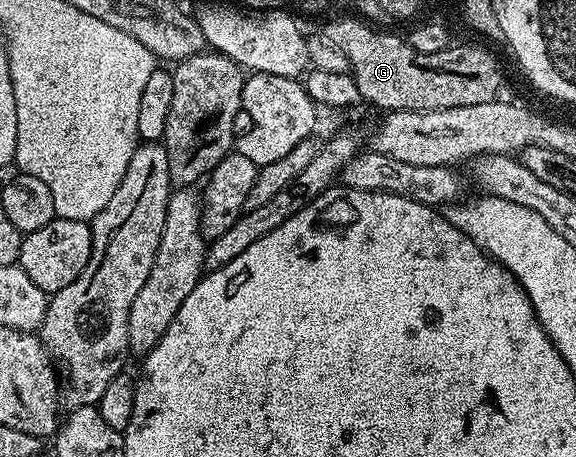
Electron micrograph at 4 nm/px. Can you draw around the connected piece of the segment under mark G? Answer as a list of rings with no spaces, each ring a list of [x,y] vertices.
[[[339,16],[325,32],[349,60],[350,75],[355,79],[360,99],[372,102],[379,112],[393,110],[444,110],[485,104],[500,97],[503,74],[490,49],[460,50],[448,46],[441,52],[417,52],[406,37],[374,30],[370,21],[358,16]]]

